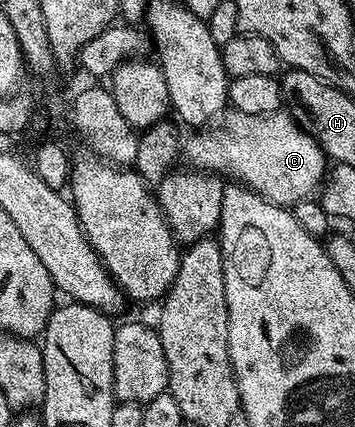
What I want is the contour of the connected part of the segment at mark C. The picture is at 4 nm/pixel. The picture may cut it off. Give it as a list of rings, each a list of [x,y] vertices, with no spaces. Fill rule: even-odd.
[[[224,110],[218,121],[185,139],[181,155],[192,168],[218,173],[280,205],[294,205],[314,196],[329,170],[329,160],[318,141],[282,110],[271,115]]]

